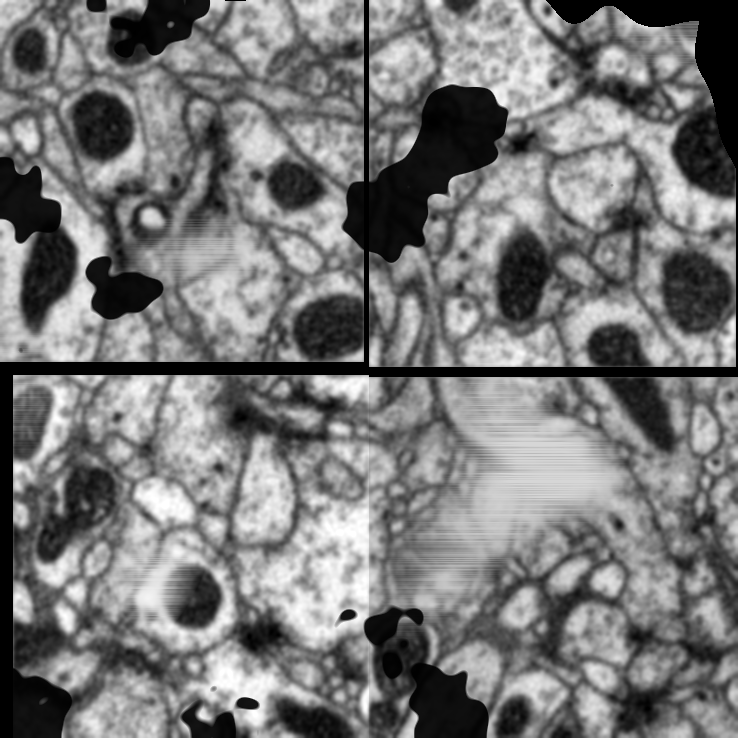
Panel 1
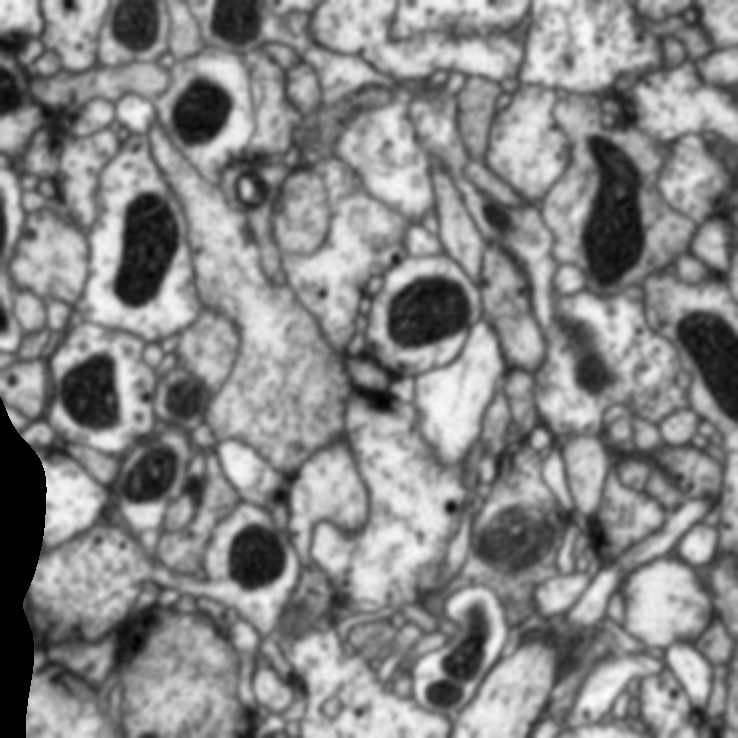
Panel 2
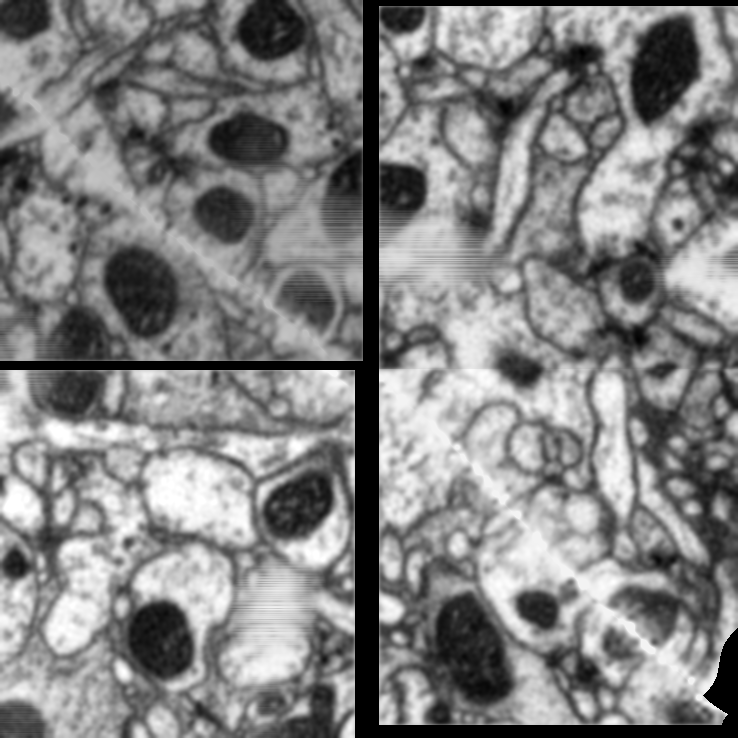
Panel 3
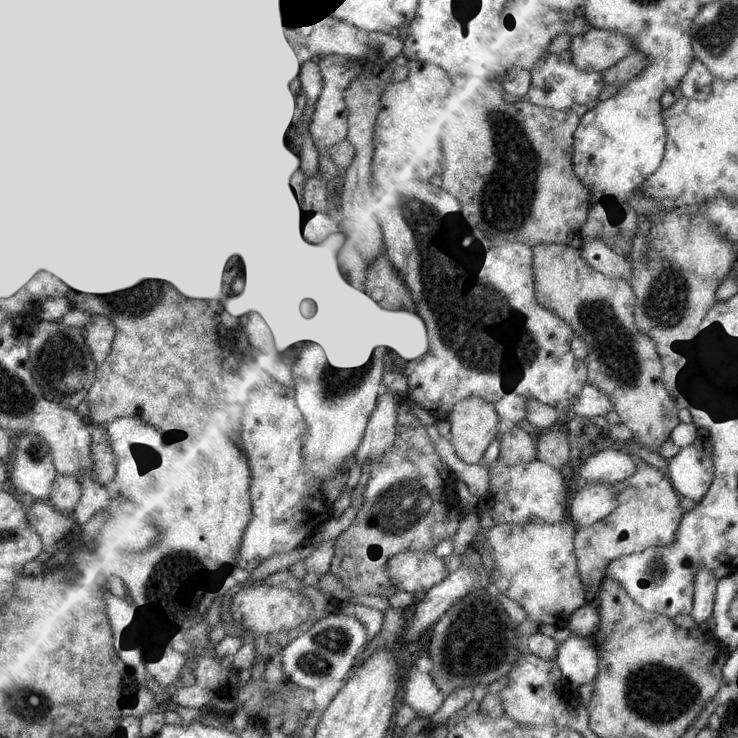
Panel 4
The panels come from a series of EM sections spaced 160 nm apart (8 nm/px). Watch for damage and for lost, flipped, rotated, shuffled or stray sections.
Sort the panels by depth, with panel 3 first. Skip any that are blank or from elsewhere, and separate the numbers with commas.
3, 4, 2, 1

